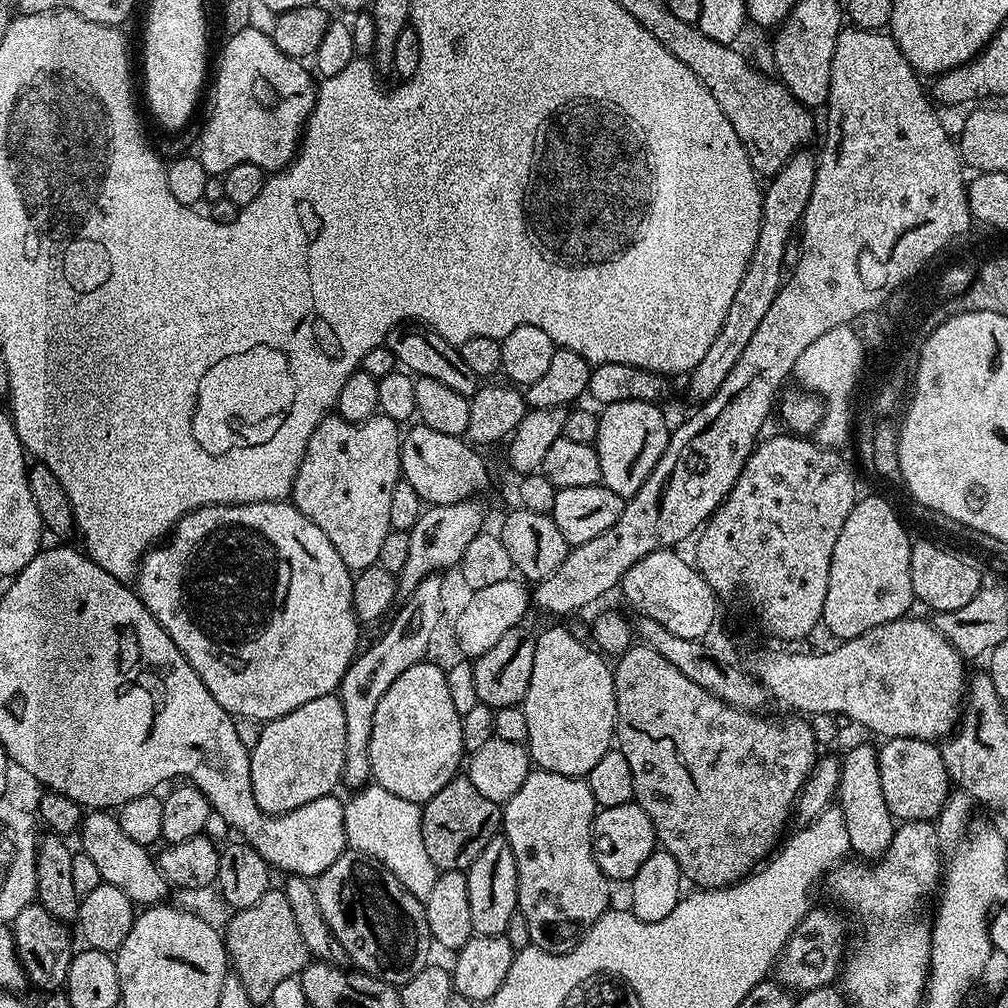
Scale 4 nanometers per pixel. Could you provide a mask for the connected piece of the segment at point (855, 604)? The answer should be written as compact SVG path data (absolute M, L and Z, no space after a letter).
M868 496L857 499L854 510L850 510L850 518L846 518L846 522L842 525L842 534L838 534L838 543L834 545L834 554L830 558L830 582L826 586L826 602L824 603L823 627L828 627L828 632L832 636L836 636L837 641L849 640L850 638L858 638L858 634L866 634L866 630L874 630L874 626L882 626L891 620L899 620L909 615L908 607L914 604L912 595L912 583L910 582L910 550L913 541L908 540L908 532L904 529L904 524L900 521L900 516L883 500L880 496Z

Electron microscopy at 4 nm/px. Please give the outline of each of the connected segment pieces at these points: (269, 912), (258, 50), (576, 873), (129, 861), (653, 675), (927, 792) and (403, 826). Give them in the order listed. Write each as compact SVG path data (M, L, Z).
M271 888L254 906L239 909L232 916L227 928L224 928L229 961L253 1005L267 1005L275 987L283 980L300 975L311 961L297 922L294 921L294 912L283 889Z
M247 26L227 38L220 52L220 69L216 72L216 101L200 136L198 155L202 166L206 166L209 176L223 176L234 166L243 164L253 164L268 174L281 171L288 167L300 147L308 115L316 105L317 81L312 81L313 73L308 73L301 61L282 54L265 29L263 32Z
M543 770L529 771L518 794L503 805L502 835L510 842L518 866L518 911L526 918L526 926L530 926L533 945L546 949L556 946L560 940L560 920L587 926L609 911L610 881L592 853L592 819L597 811L598 805L594 802L594 794L590 794L587 779Z
M92 810L83 817L78 829L79 847L90 856L101 874L103 883L118 886L137 906L155 906L167 901L170 885L164 877L157 857L145 845L134 842L122 831L115 815L108 810Z
M641 642L633 643L624 652L621 652L615 662L617 664L614 664L612 674L614 694L616 695L614 740L618 745L618 751L626 754L626 763L630 765L630 774L634 774L635 803L639 804L642 810L646 810L656 831L659 847L669 852L674 861L678 862L683 879L688 882L693 880L696 883L693 885L697 889L727 888L730 884L737 884L781 843L782 837L785 835L784 827L787 826L788 819L793 819L796 800L803 792L804 784L808 781L808 776L812 773L812 768L818 759L818 753L816 753L818 745L811 723L807 719L796 718L800 720L784 720L779 724L776 720L763 720L760 717L762 715L755 711L741 711L739 708L732 707L714 694L708 693L702 686L698 686L697 682L686 678L686 675L678 670L678 667L668 662L666 658L662 658L656 650Z
M918 738L885 739L879 745L882 794L886 794L886 806L890 806L897 821L935 821L950 793L948 771L942 762L939 747L931 740Z
M375 782L353 791L351 795L352 797L347 797L344 806L344 825L346 826L348 848L367 856L373 856L383 868L389 868L392 871L394 878L398 878L398 882L402 882L402 886L406 886L406 890L410 890L410 894L421 898L428 896L434 887L438 869L434 866L434 862L430 862L430 854L426 854L426 846L422 843L421 805L406 802L406 798L398 798L398 794L390 794L390 790L386 790Z

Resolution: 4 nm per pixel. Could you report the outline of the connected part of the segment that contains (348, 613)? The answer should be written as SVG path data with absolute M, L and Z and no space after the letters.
M283 500L253 504L211 504L189 512L176 525L167 544L168 548L156 546L145 552L134 581L135 591L150 614L154 614L154 618L166 630L166 634L170 634L174 646L182 650L186 662L190 662L198 678L202 678L206 690L214 694L214 702L225 708L229 716L257 722L277 720L279 716L290 714L290 710L298 710L298 706L306 706L306 702L314 702L314 698L331 696L339 689L346 670L356 659L361 647L362 622L356 616L352 601L354 576L346 562L338 558L338 550L330 546L330 538L326 538L326 534L322 534L322 530L318 530L318 526L310 522L306 514L299 512L295 504Z

